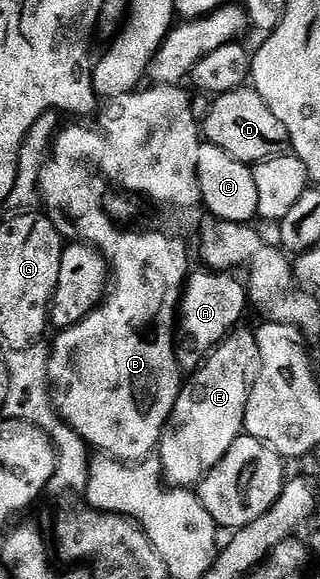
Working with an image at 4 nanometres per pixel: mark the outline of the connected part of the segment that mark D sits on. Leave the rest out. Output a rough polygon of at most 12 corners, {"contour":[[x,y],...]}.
{"contour":[[256,88],[222,93],[204,140],[253,167],[289,144]]}

